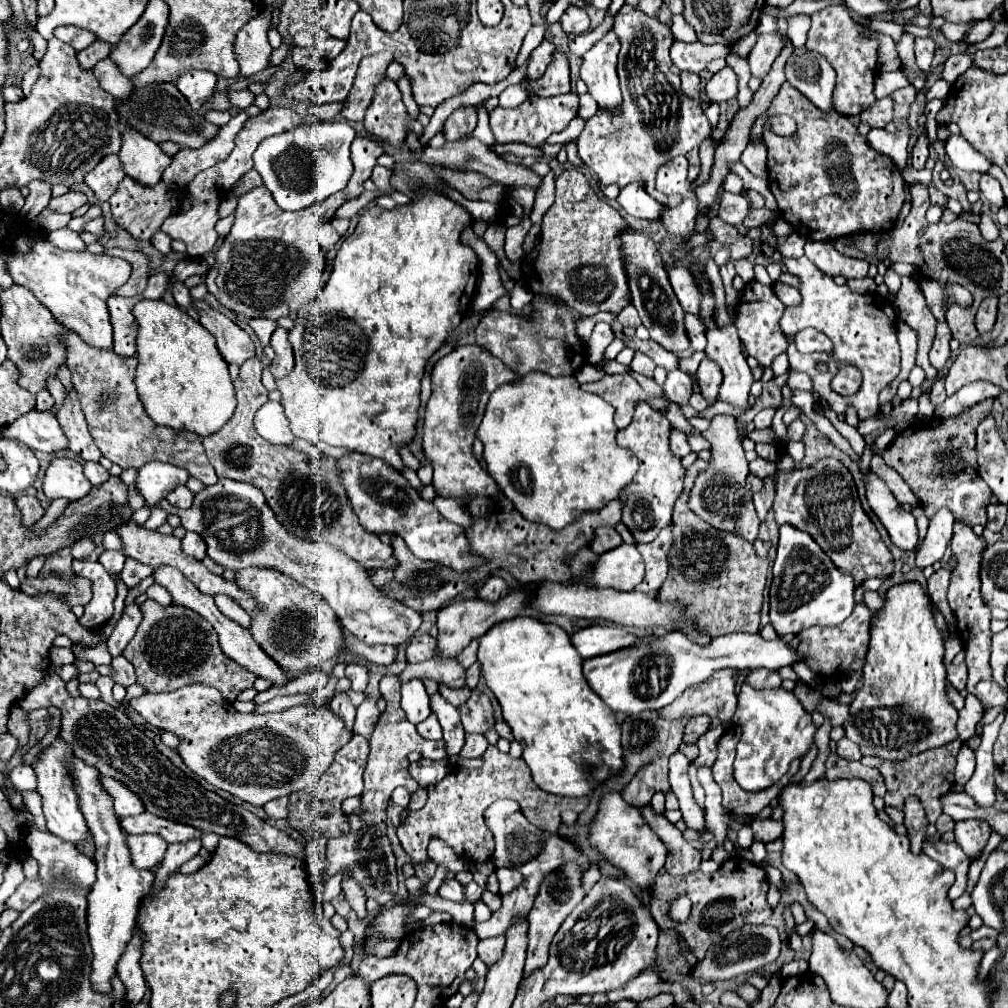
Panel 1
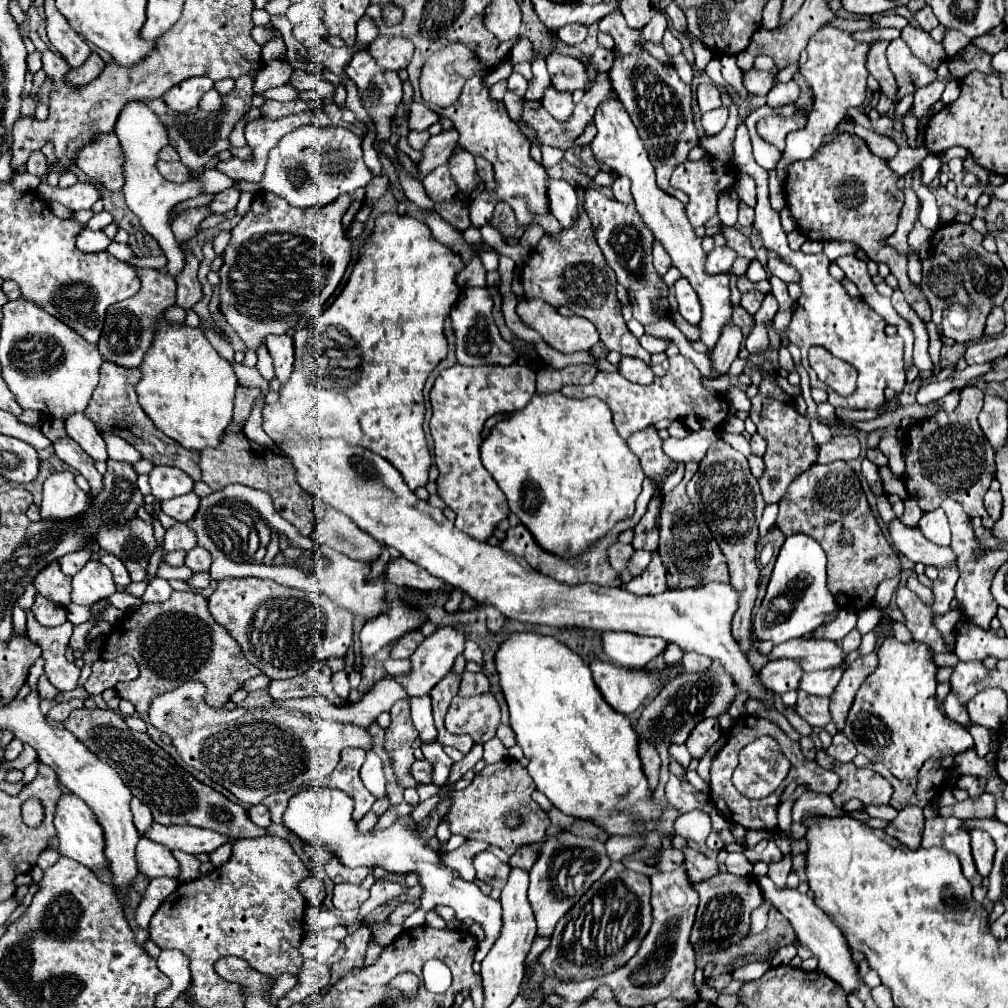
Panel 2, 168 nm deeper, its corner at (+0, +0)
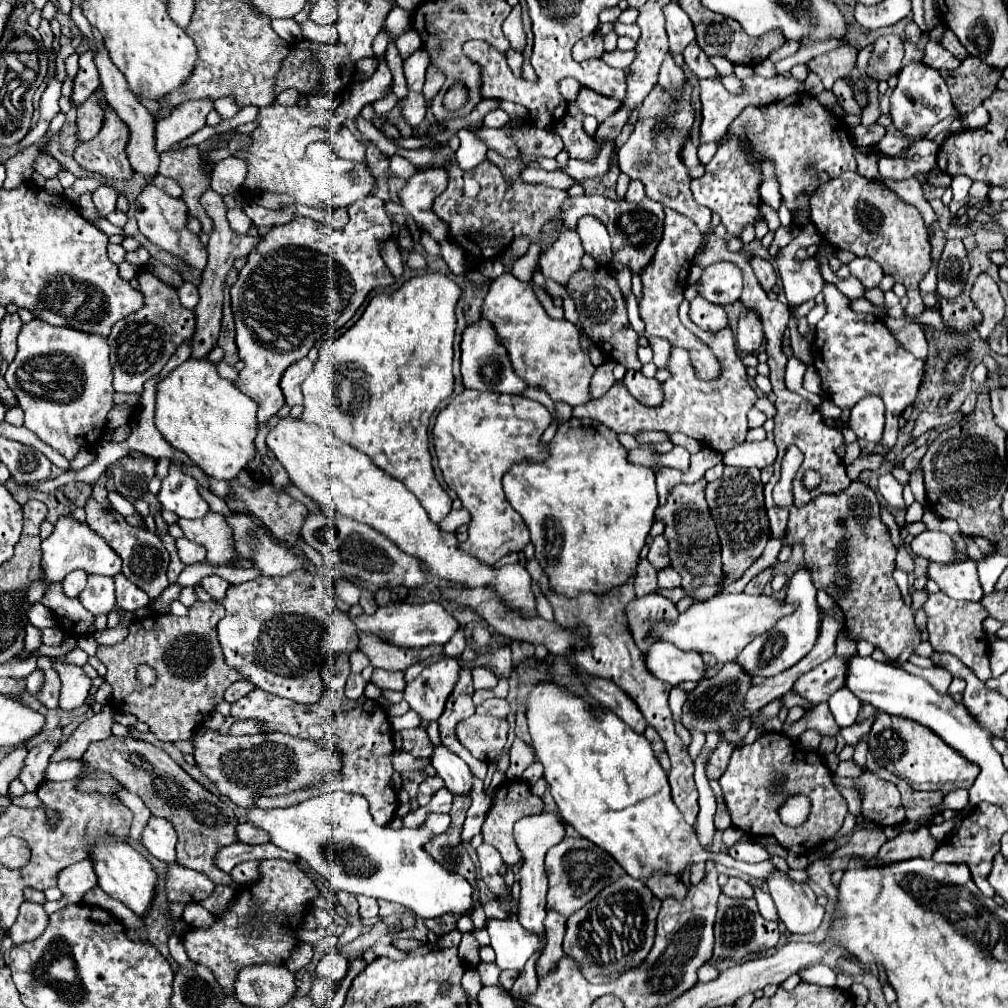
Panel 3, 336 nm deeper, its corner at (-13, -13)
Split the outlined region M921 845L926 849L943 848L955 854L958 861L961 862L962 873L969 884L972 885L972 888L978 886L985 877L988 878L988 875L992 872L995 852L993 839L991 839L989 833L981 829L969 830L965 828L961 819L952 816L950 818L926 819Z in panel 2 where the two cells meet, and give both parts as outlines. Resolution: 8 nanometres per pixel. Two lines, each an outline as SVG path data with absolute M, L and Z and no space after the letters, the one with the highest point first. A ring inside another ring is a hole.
M954 817L926 819L922 832L923 848L943 848L958 857L962 873L972 888L984 879L977 872L972 856L970 830L965 828L963 820Z
M973 828L970 830L972 856L981 877L988 878L992 872L994 864L994 841L989 833L981 829Z

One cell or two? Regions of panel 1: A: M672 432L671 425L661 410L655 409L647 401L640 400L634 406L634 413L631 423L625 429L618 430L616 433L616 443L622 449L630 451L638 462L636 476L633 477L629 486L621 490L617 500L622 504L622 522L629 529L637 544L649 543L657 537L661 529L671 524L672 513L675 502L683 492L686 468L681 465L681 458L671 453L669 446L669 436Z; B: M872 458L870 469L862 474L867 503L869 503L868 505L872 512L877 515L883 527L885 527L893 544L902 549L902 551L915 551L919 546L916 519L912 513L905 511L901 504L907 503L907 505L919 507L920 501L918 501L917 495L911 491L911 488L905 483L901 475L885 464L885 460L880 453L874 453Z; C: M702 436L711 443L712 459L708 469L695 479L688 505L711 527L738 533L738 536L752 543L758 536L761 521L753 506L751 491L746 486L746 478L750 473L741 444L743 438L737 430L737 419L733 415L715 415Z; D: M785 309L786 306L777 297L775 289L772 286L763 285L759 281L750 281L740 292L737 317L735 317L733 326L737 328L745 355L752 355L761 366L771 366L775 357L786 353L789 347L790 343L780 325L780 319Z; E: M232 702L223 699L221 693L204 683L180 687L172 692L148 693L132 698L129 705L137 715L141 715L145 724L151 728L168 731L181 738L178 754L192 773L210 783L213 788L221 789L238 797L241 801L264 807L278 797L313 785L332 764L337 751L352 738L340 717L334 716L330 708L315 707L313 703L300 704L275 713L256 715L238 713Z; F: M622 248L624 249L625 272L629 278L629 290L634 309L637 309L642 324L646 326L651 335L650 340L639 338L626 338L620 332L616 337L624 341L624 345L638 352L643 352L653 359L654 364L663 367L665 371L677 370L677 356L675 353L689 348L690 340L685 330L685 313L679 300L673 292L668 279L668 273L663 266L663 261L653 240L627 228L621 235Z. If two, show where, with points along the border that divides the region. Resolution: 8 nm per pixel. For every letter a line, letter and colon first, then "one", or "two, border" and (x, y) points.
A: one
B: two, border (870, 469), (888, 486), (900, 504)
C: one
D: one
E: one
F: two, border (650, 340), (652, 339), (674, 354)

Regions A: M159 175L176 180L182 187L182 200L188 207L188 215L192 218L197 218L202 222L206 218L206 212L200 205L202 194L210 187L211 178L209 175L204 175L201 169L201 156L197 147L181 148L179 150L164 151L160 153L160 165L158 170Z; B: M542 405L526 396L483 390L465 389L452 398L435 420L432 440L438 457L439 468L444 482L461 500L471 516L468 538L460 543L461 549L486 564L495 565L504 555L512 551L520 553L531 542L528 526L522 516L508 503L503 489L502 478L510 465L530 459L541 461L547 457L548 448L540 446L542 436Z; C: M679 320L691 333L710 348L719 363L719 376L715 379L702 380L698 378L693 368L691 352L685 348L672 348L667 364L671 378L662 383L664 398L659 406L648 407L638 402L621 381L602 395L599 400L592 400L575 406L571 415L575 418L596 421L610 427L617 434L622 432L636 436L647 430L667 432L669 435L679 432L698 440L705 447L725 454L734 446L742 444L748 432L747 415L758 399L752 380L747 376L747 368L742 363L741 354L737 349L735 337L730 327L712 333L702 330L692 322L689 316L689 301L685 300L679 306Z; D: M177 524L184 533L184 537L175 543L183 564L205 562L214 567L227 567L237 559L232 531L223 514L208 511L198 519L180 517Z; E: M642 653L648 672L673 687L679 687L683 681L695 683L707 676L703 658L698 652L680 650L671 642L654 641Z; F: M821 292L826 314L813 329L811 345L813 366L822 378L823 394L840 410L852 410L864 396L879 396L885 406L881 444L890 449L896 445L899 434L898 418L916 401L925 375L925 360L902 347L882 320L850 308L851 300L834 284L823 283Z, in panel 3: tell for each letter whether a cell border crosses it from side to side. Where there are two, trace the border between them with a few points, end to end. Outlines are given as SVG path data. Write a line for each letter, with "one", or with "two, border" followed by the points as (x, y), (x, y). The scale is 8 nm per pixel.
A: one
B: one
C: one
D: two, border (184, 537), (195, 541), (205, 549), (205, 561)
E: one
F: one

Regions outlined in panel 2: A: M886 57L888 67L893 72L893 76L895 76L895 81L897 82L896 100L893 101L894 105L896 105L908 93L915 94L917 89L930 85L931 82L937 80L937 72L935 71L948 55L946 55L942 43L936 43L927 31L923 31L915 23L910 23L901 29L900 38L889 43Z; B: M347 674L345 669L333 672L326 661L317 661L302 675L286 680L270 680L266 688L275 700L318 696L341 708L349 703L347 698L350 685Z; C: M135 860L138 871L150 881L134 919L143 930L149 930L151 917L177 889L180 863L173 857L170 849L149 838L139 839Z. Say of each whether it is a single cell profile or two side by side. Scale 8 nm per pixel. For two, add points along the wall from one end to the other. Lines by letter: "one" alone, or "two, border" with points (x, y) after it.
A: two, border (899, 38), (917, 57), (935, 70)
B: two, border (333, 672), (330, 678), (333, 691), (338, 696), (346, 699)
C: two, border (149, 879), (169, 876), (177, 880)

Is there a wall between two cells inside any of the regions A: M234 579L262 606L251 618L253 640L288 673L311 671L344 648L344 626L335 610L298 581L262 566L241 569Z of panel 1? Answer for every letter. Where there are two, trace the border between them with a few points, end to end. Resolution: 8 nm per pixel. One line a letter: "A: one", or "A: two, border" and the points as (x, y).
A: one

